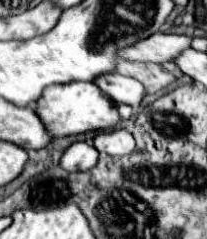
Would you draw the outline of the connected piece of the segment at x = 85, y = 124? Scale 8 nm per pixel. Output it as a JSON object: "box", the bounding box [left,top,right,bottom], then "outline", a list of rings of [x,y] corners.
{"box":[36,82,122,138],"outline":[[[68,82],[46,88],[46,94],[36,104],[38,116],[46,122],[46,128],[54,138],[70,136],[70,134],[84,134],[92,130],[108,130],[114,128],[122,118],[118,114],[116,104],[102,94],[102,90],[94,82]]]}

